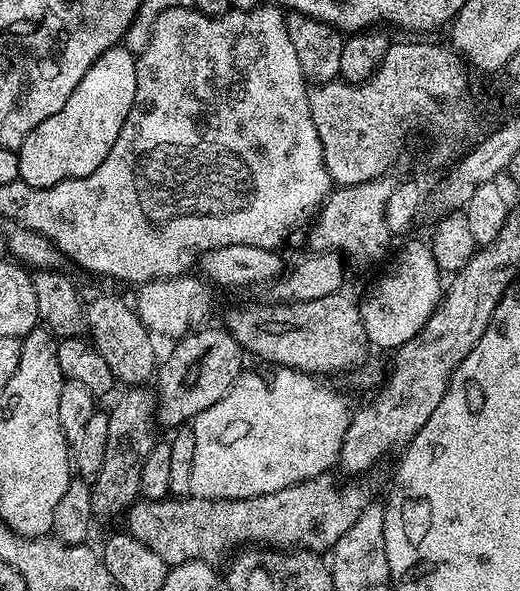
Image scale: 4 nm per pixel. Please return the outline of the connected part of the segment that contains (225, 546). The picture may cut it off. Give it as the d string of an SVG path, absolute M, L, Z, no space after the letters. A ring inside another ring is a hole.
M321 475L246 499L215 501L191 495L163 501L140 499L128 508L126 532L146 543L150 551L162 555L169 567L184 561L223 562L247 545L285 551L309 549L312 553L323 554L331 551L338 539L354 527L358 515L362 515L369 503L366 486L340 486L332 475Z

